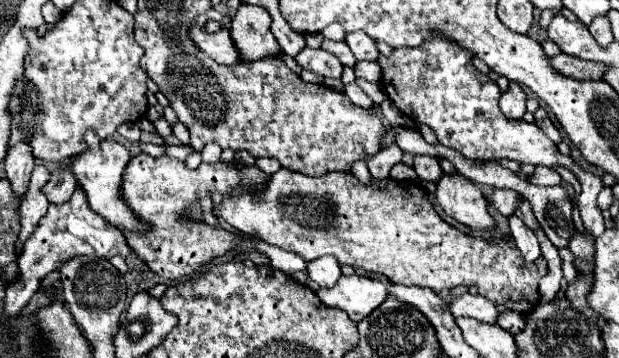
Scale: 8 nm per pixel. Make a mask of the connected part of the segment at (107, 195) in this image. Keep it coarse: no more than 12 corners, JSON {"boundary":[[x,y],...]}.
{"boundary":[[84,134],[70,172],[90,208],[118,228],[146,232],[118,192],[130,160],[116,140]]}

